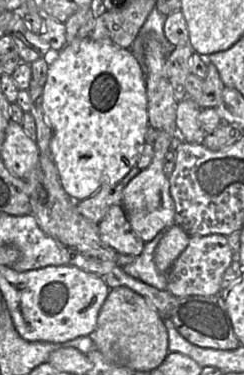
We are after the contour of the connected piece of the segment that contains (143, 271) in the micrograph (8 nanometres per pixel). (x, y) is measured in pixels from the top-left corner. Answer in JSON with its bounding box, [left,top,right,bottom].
[122,230,167,290]

